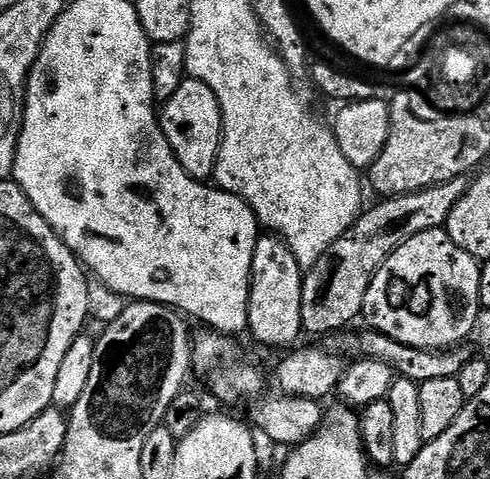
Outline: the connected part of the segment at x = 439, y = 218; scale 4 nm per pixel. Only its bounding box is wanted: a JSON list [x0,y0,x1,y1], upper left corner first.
[301,177,471,335]

